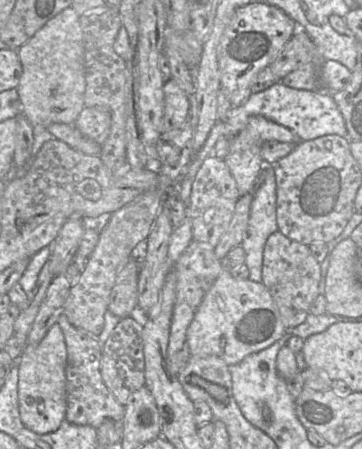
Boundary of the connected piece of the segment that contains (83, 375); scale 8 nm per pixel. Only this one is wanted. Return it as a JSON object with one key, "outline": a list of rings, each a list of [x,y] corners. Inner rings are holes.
{"outline":[[[64,313],[58,318],[57,324],[63,332],[67,349],[65,420],[72,424],[89,425],[96,429],[105,420],[122,420],[124,406],[115,399],[102,380],[100,372],[102,348],[98,337],[73,326]]]}

